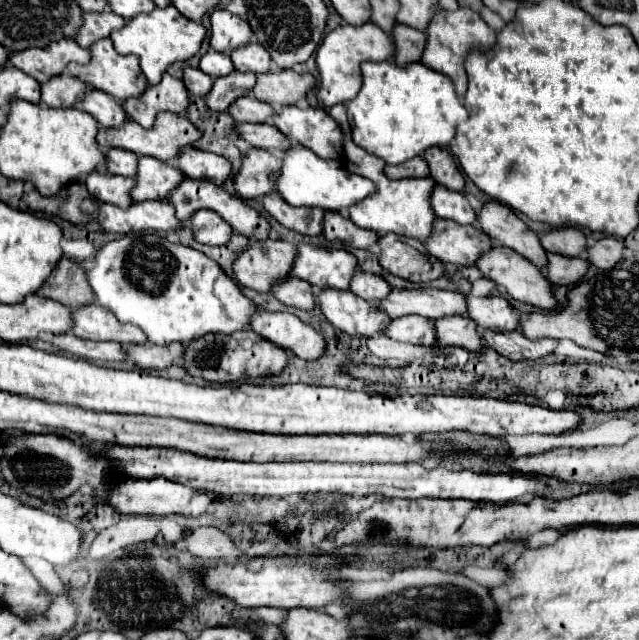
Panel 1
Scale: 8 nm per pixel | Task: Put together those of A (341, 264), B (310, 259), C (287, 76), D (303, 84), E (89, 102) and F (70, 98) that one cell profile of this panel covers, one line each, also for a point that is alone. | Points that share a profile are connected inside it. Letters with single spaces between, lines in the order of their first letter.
A B
C D
E
F

